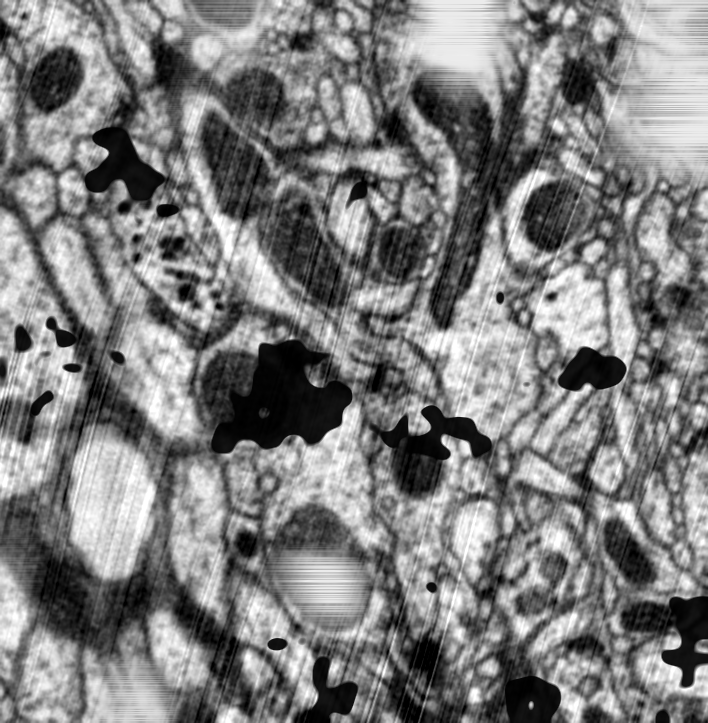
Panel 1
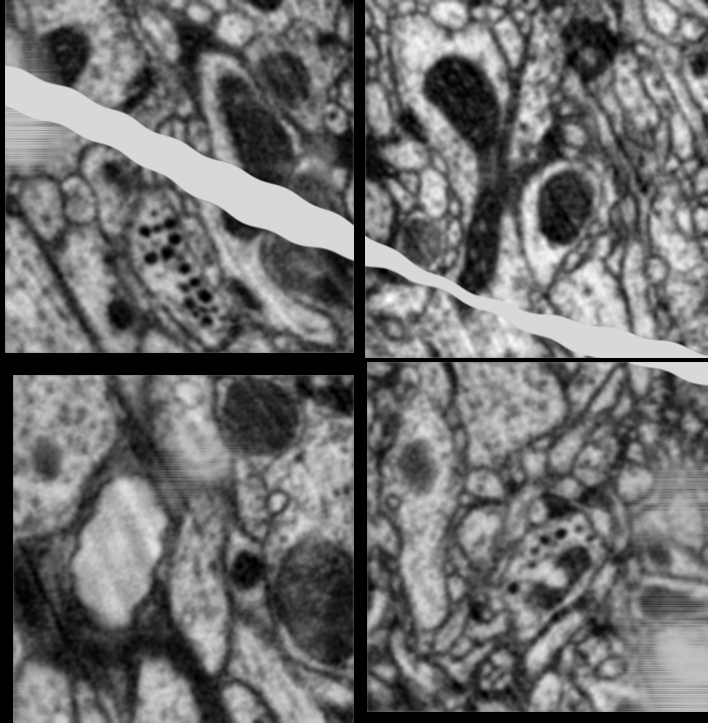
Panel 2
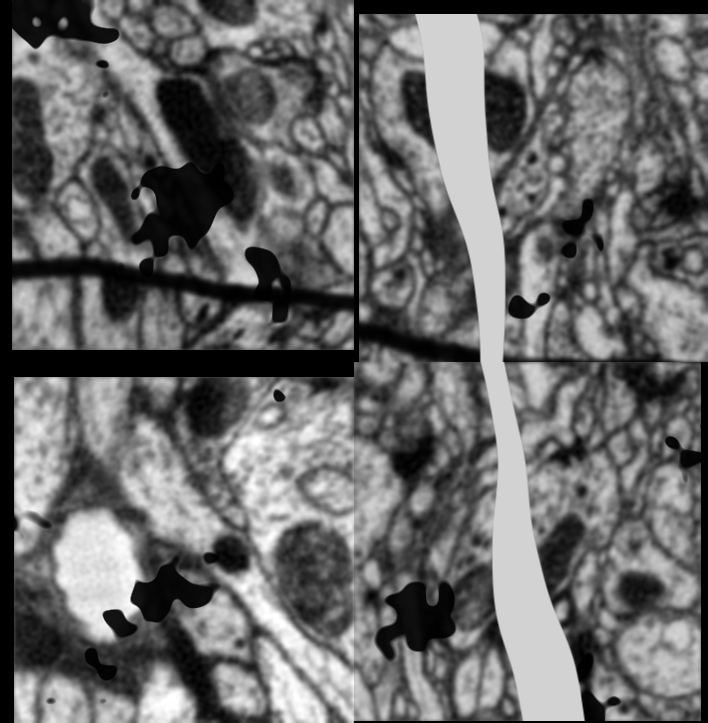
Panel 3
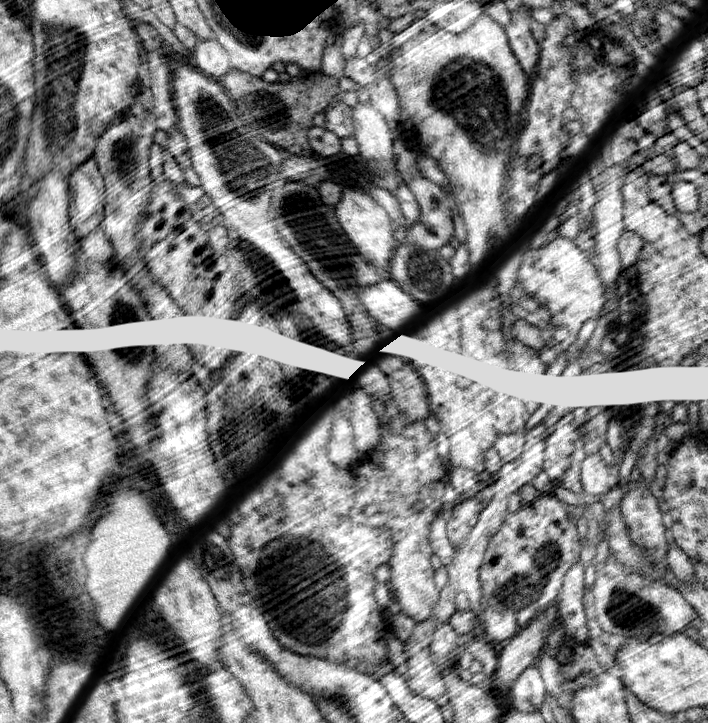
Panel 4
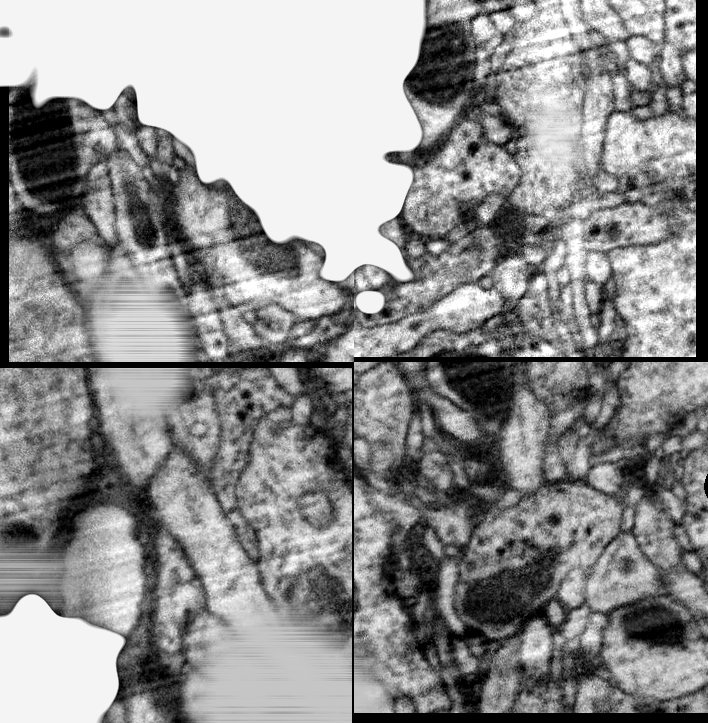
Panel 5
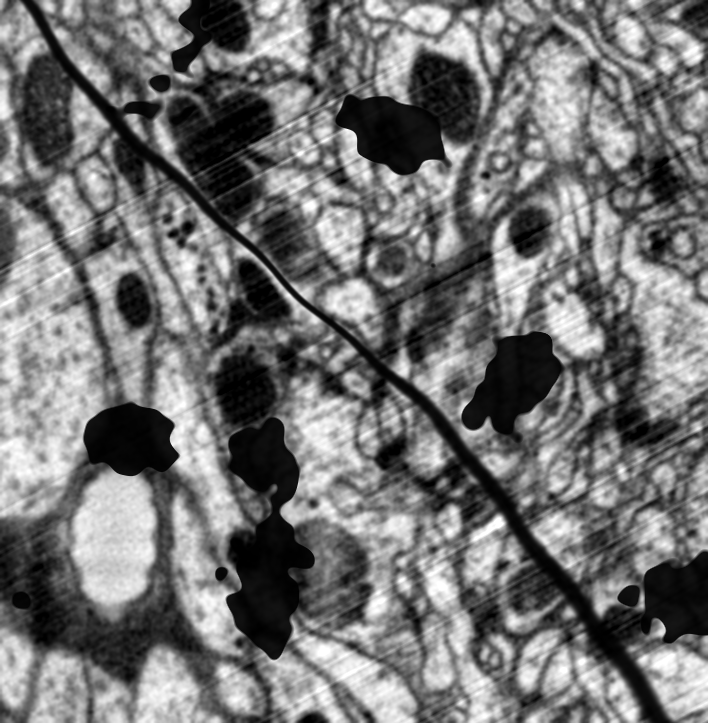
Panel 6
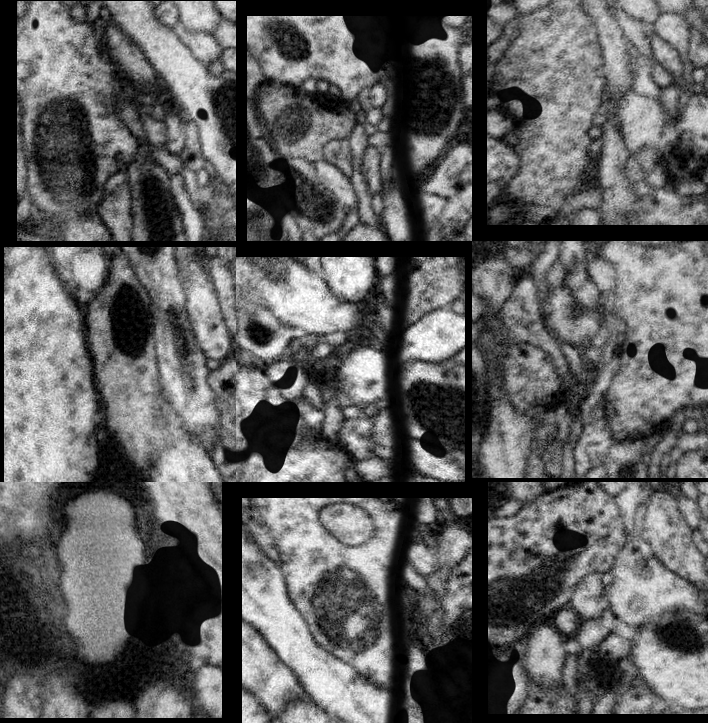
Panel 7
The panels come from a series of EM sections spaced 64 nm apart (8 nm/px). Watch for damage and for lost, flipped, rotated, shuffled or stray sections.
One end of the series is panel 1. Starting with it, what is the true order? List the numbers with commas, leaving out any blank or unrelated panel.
1, 2, 4, 6, 3, 7, 5

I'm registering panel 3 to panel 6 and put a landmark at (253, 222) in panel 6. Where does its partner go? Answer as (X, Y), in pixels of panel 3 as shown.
(262, 227)

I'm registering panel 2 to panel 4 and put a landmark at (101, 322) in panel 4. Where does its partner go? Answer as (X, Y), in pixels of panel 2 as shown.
(99, 311)

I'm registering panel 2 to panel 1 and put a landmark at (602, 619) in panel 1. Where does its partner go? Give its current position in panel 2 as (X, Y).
(629, 607)

